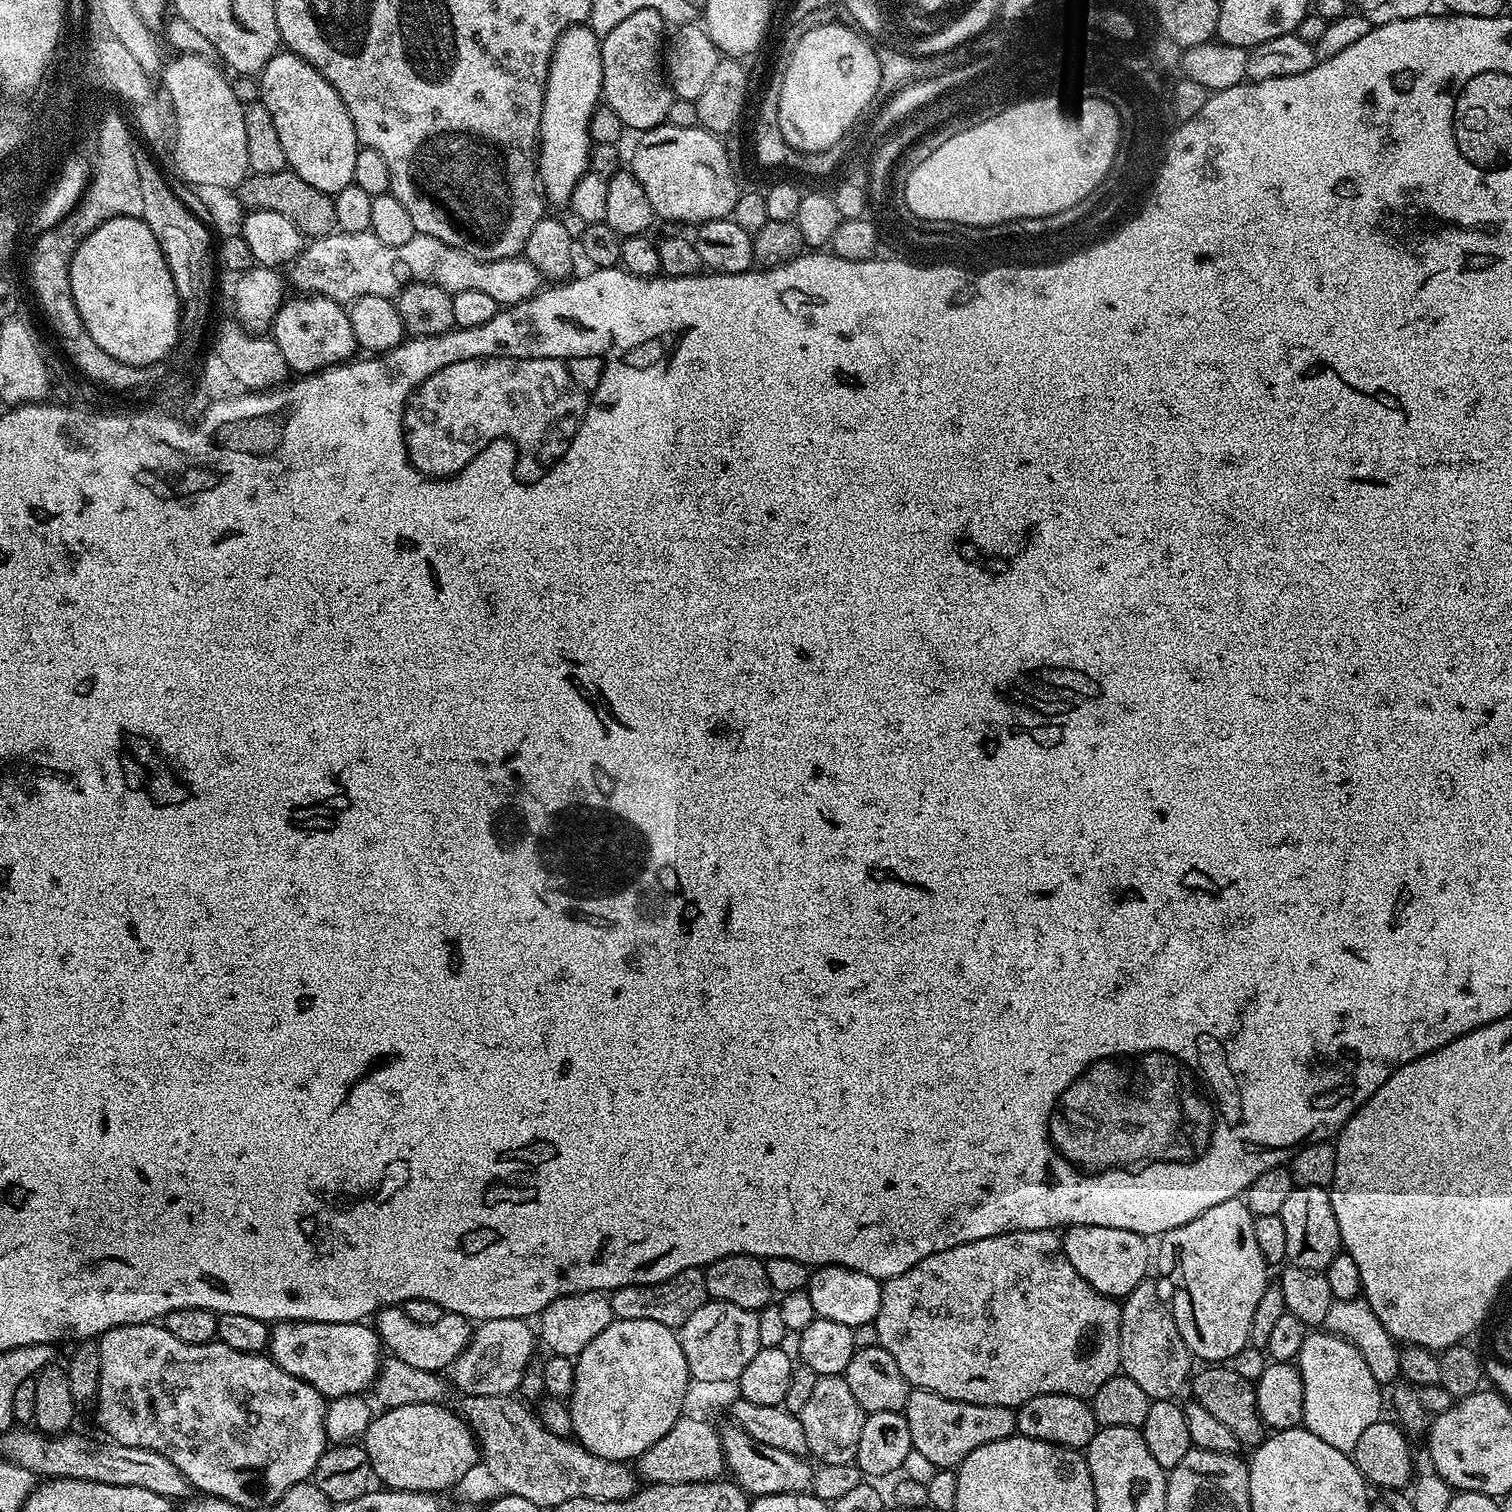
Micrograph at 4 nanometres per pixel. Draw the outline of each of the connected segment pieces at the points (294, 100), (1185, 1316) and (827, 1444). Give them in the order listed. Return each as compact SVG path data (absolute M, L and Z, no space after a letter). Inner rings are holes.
M287 50L275 52L258 73L259 103L270 110L274 118L274 130L282 142L282 154L286 154L288 168L302 182L310 182L314 190L329 194L341 192L354 178L354 158L358 141L354 122L338 98L338 90L322 78L314 66L307 64L298 54Z
M1237 1198L1218 1202L1218 1206L1210 1206L1210 1210L1198 1214L1198 1218L1159 1237L1160 1253L1157 1256L1155 1253L1154 1264L1168 1272L1173 1288L1170 1311L1176 1320L1178 1334L1182 1334L1182 1342L1186 1342L1188 1351L1197 1361L1228 1362L1231 1356L1249 1347L1250 1321L1254 1319L1254 1310L1270 1283L1270 1266L1262 1258L1262 1250L1258 1250L1254 1238L1255 1221L1256 1217L1243 1199Z
M843 1375L817 1378L811 1397L798 1415L806 1433L808 1451L813 1457L817 1456L820 1464L851 1464L855 1461L866 1413L862 1406L858 1406L854 1394L850 1394L850 1386L846 1386Z

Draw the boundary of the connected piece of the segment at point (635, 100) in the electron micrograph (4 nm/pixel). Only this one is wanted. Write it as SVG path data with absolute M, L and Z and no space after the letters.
M652 9L637 10L630 17L623 19L618 26L611 30L600 42L600 53L602 54L602 93L603 103L618 118L622 118L625 129L636 128L637 133L656 128L668 119L668 111L674 99L672 89L669 88L664 70L662 53L666 48L666 21Z

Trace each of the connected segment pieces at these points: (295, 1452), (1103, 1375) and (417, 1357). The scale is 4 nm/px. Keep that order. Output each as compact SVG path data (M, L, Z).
M163 1323L135 1324L134 1326L118 1326L109 1332L103 1332L98 1338L100 1345L100 1377L94 1407L96 1420L105 1432L109 1441L122 1446L138 1446L142 1450L154 1450L154 1454L162 1454L162 1458L170 1458L178 1470L188 1479L189 1485L197 1493L205 1496L217 1496L226 1502L234 1502L246 1510L252 1510L263 1502L264 1496L268 1502L275 1502L294 1486L312 1480L312 1472L318 1466L318 1458L322 1458L328 1444L326 1438L326 1397L314 1386L302 1382L302 1378L294 1378L294 1374L286 1374L282 1366L278 1366L267 1355L242 1354L242 1350L230 1350L230 1346L219 1342L210 1344L191 1344L182 1342L182 1338L174 1338Z
M1050 1228L978 1238L974 1242L959 1244L938 1254L930 1254L922 1258L918 1266L910 1266L906 1274L898 1274L883 1281L880 1293L882 1302L878 1306L878 1314L874 1321L875 1343L884 1348L886 1354L894 1358L894 1362L898 1362L898 1370L902 1370L906 1382L913 1389L921 1388L958 1402L982 1406L1006 1406L1015 1410L1020 1405L1030 1402L1030 1398L1038 1398L1038 1394L1070 1394L1090 1398L1102 1387L1102 1382L1106 1382L1121 1371L1120 1304L1113 1297L1103 1296L1098 1290L1094 1290L1094 1286L1090 1286L1090 1282L1086 1282L1086 1278L1082 1278L1078 1270L1074 1270L1074 1266L1070 1266L1070 1258L1066 1258L1057 1233Z
M400 1306L381 1308L374 1317L374 1327L380 1335L381 1345L391 1355L415 1366L417 1370L430 1370L437 1374L451 1369L453 1362L466 1350L474 1331L473 1321L453 1312L445 1312L442 1318L438 1318L438 1322L422 1326L422 1322L413 1322Z

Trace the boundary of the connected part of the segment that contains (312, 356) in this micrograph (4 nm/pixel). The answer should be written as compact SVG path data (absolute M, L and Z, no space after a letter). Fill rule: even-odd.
M296 294L293 300L292 297L285 299L272 320L270 335L276 341L278 350L282 350L282 358L286 358L289 369L296 374L311 374L324 368L332 368L335 364L343 364L353 359L358 352L354 326L350 326L345 305L341 301L315 294Z

